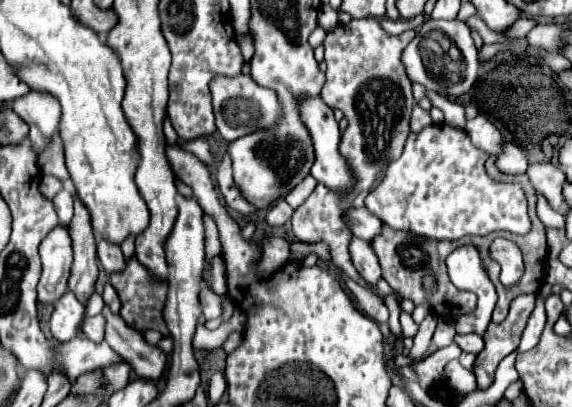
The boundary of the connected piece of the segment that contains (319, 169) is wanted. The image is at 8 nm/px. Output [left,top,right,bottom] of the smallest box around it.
[300,97,358,197]

